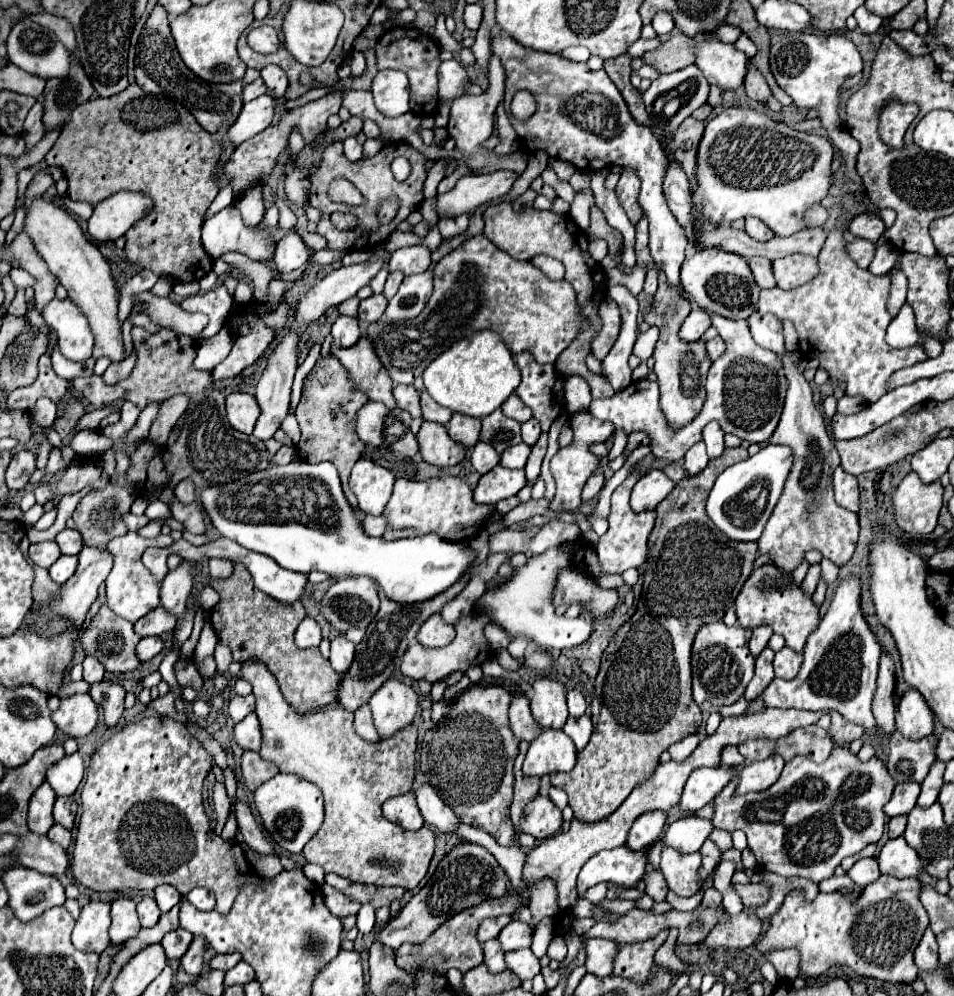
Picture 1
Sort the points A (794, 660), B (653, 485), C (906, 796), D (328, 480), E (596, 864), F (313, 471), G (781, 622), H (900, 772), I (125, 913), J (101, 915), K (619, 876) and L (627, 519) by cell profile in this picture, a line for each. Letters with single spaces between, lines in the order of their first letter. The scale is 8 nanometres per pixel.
A
B
C
D F
E K
G
H
I
J
L

